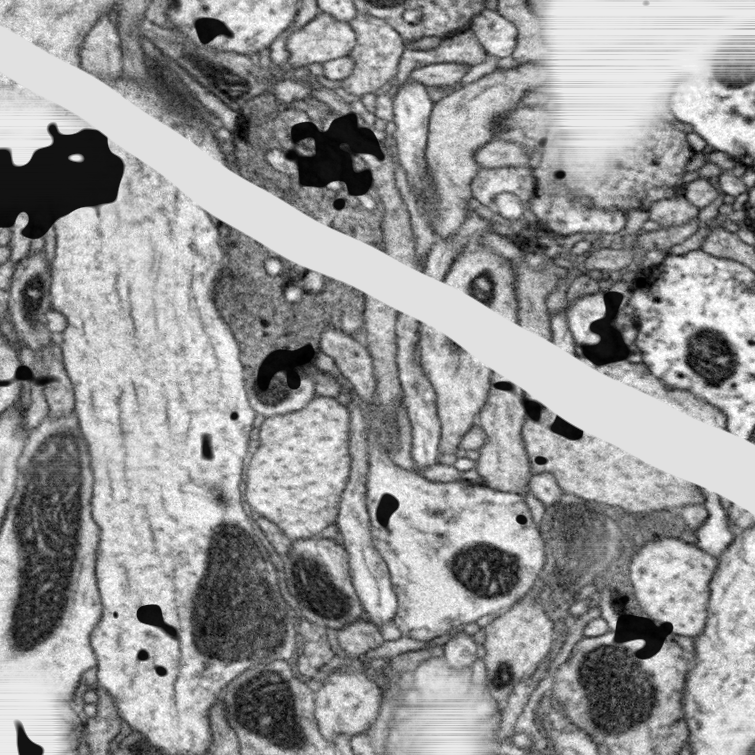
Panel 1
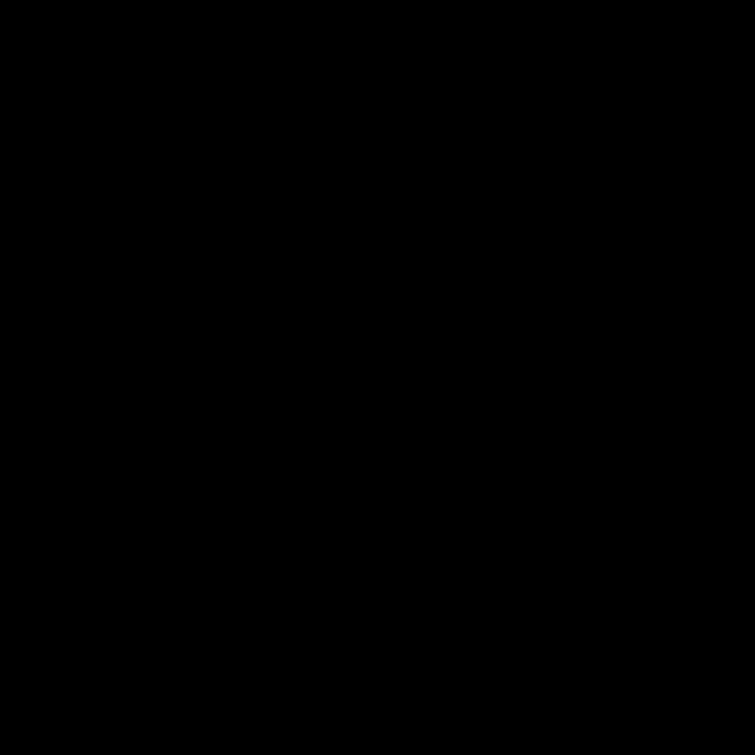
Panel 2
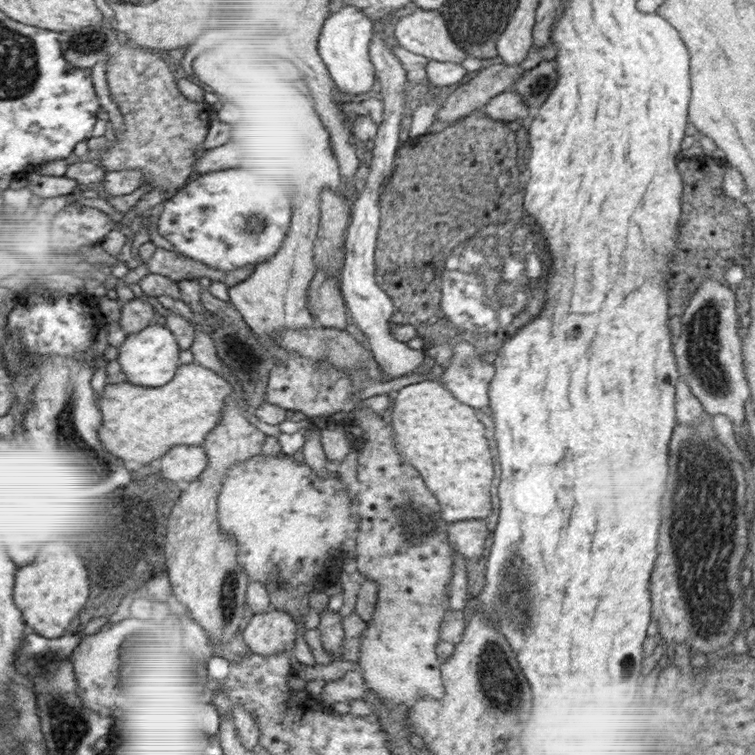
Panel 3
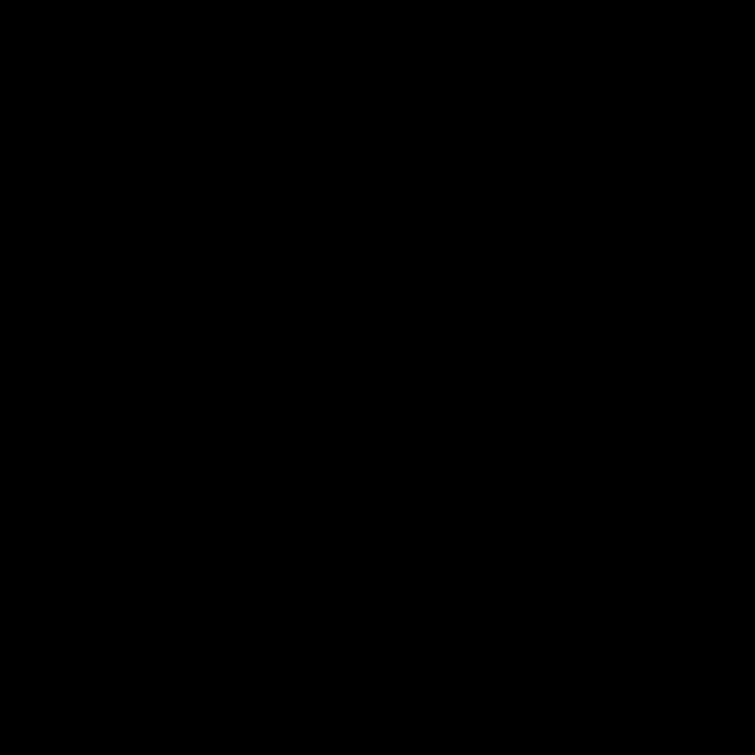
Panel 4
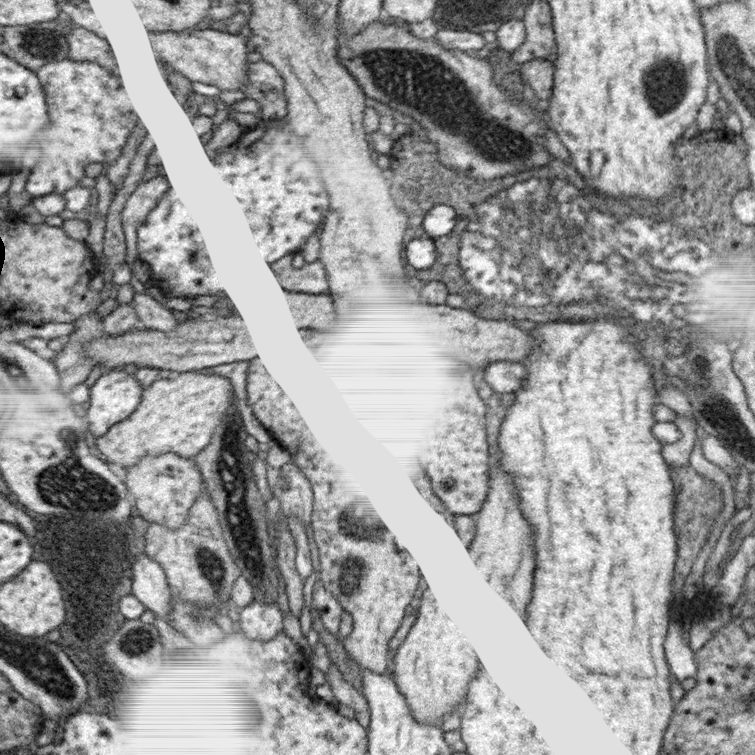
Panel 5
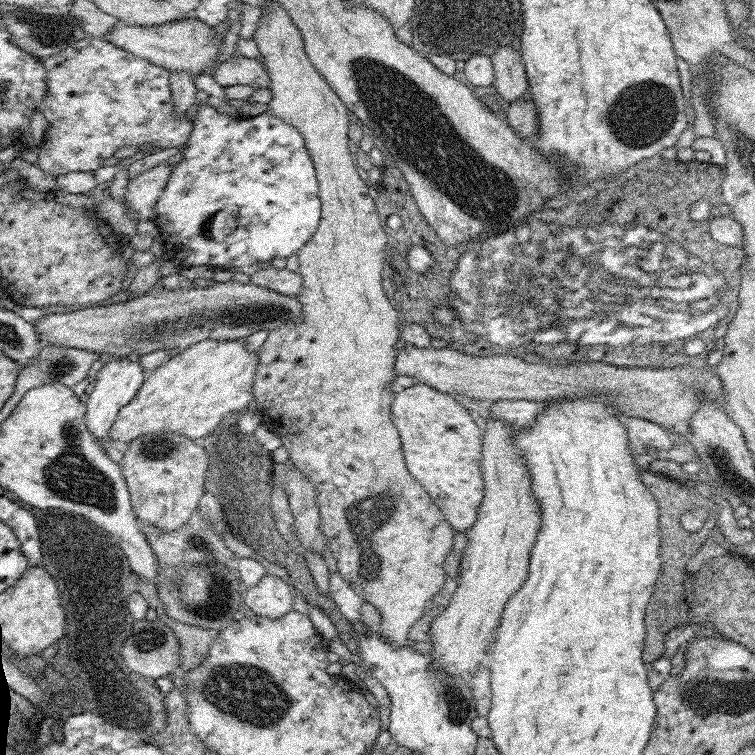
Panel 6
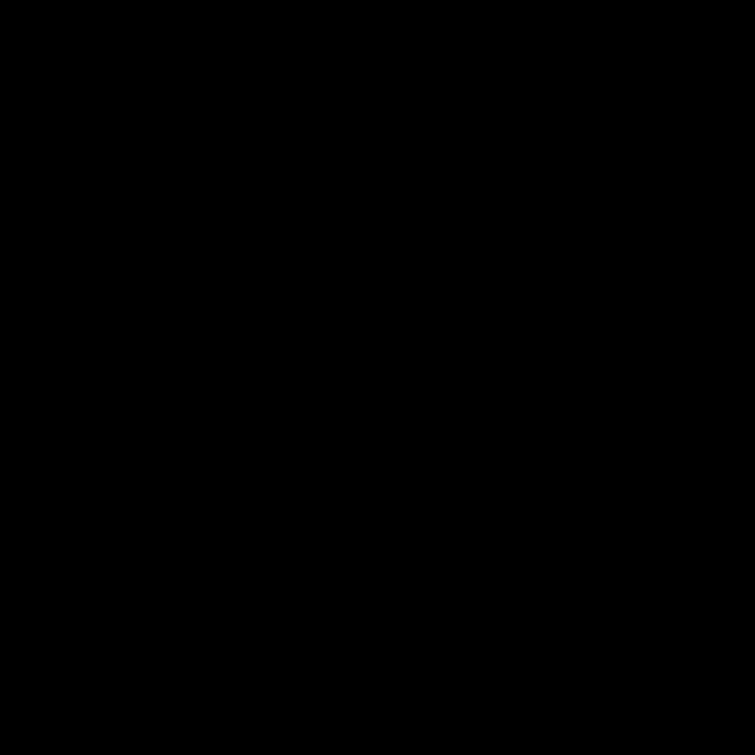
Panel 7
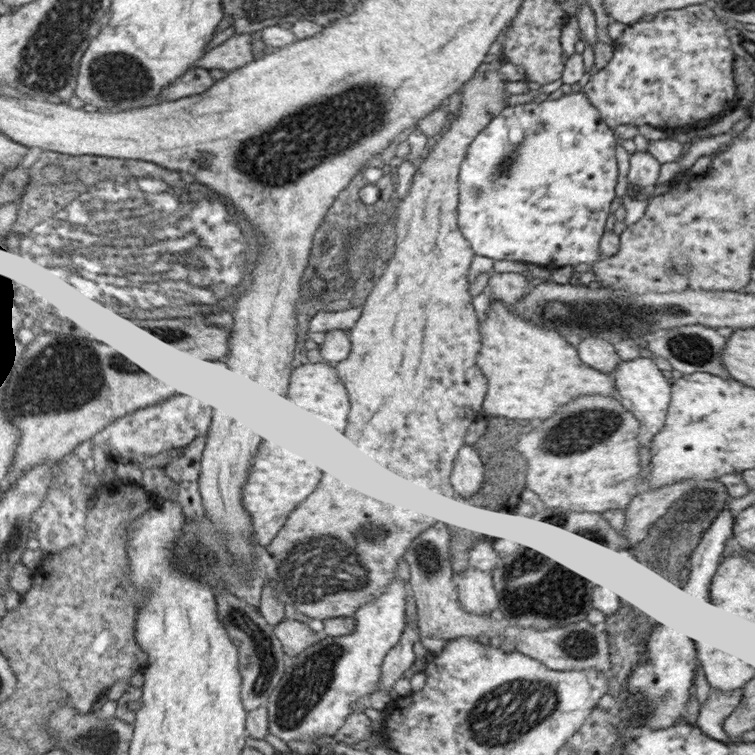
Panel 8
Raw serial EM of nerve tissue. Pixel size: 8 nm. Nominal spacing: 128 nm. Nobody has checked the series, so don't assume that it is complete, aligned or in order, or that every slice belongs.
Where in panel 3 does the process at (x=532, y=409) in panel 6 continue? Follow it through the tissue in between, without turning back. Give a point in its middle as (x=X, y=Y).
(x=466, y=377)

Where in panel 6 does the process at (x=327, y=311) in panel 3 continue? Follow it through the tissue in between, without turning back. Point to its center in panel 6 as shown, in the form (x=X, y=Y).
(x=286, y=282)

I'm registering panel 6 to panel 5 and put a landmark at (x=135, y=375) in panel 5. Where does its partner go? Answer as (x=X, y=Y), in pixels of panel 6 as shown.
(x=147, y=356)

